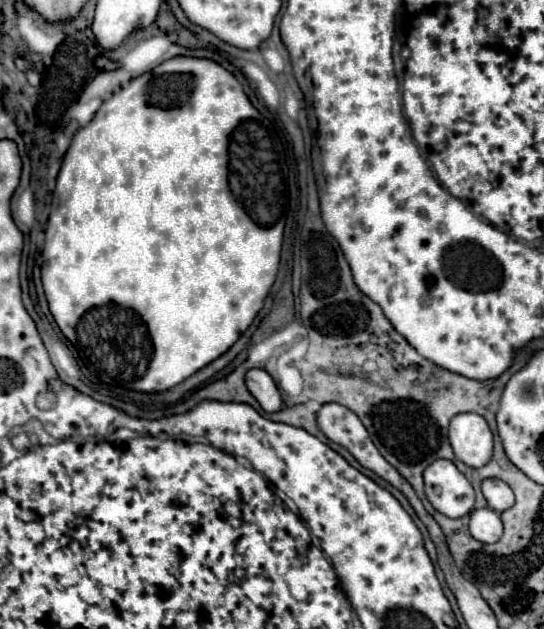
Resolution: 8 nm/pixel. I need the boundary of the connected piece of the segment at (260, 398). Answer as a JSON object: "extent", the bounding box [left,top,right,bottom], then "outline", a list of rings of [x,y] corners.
{"extent":[246,369,284,413],"outline":[[[250,369],[246,375],[246,385],[266,413],[276,413],[284,407],[280,389],[264,369]]]}

